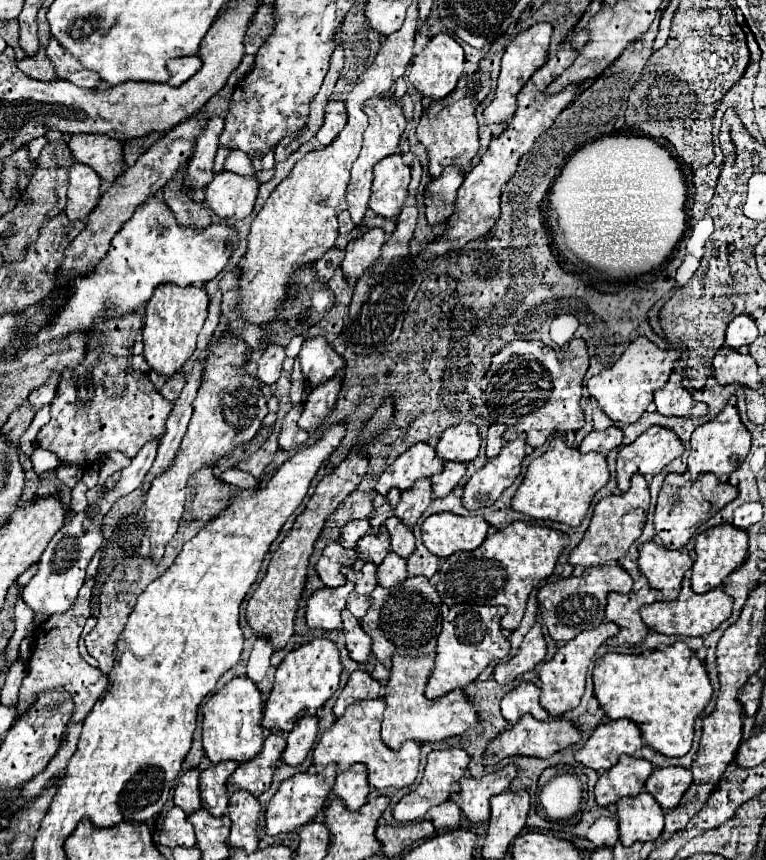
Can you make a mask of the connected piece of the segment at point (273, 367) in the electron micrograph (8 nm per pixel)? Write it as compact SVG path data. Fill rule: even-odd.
M271 344L261 360L259 360L259 370L257 370L257 378L263 382L263 384L275 384L281 376L281 364L285 360L285 348L283 346L277 346L277 344Z

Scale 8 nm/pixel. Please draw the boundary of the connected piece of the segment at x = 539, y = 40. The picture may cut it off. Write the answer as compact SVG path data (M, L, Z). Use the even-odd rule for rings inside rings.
M541 22L541 24L535 24L531 26L529 30L517 34L509 46L505 48L505 54L503 54L503 60L501 60L501 72L499 72L499 78L497 78L497 88L495 88L495 96L491 100L491 104L485 108L483 112L483 118L487 120L487 124L501 124L501 122L507 122L513 112L515 112L515 100L517 100L517 94L519 90L527 84L527 80L543 66L545 62L545 52L547 52L547 46L549 46L549 38L551 38L551 24L547 22Z

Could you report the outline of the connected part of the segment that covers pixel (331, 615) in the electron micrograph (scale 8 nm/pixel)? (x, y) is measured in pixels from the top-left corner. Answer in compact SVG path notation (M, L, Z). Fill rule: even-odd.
M347 582L339 588L321 588L313 592L305 608L307 626L323 628L323 630L341 628L341 610L345 608L345 600L351 590L353 590L353 584Z

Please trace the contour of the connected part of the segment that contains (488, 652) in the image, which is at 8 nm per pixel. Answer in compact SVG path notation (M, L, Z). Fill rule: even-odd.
M457 604L449 610L443 620L443 630L437 638L437 656L435 668L425 688L427 698L441 698L455 688L463 688L473 682L493 660L503 660L509 656L509 640L501 632L501 618L505 616L505 606L467 606Z

